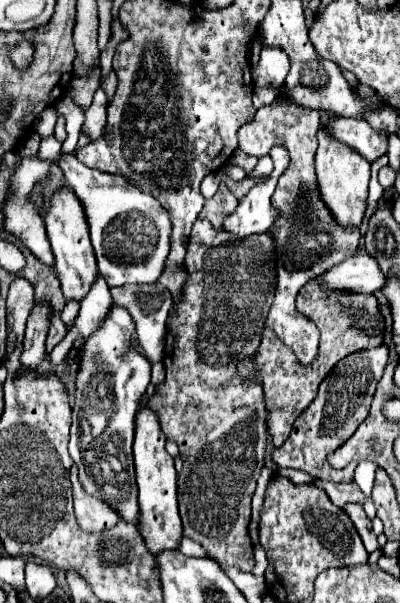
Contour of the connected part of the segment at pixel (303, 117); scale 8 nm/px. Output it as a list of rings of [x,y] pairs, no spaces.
[[[276,100],[268,106],[262,106],[254,120],[238,130],[238,148],[250,156],[268,156],[272,146],[282,146],[290,154],[290,164],[280,176],[272,196],[272,202],[276,208],[280,208],[280,218],[276,226],[270,228],[272,236],[276,236],[278,248],[278,286],[274,304],[266,318],[266,326],[274,330],[288,348],[292,348],[302,364],[312,364],[316,360],[320,332],[308,316],[296,310],[296,294],[312,276],[318,276],[352,256],[360,244],[360,232],[350,232],[352,228],[336,228],[336,224],[332,224],[332,216],[328,216],[328,210],[324,204],[320,204],[320,196],[316,196],[314,154],[318,148],[318,126],[320,114],[316,110]]]

